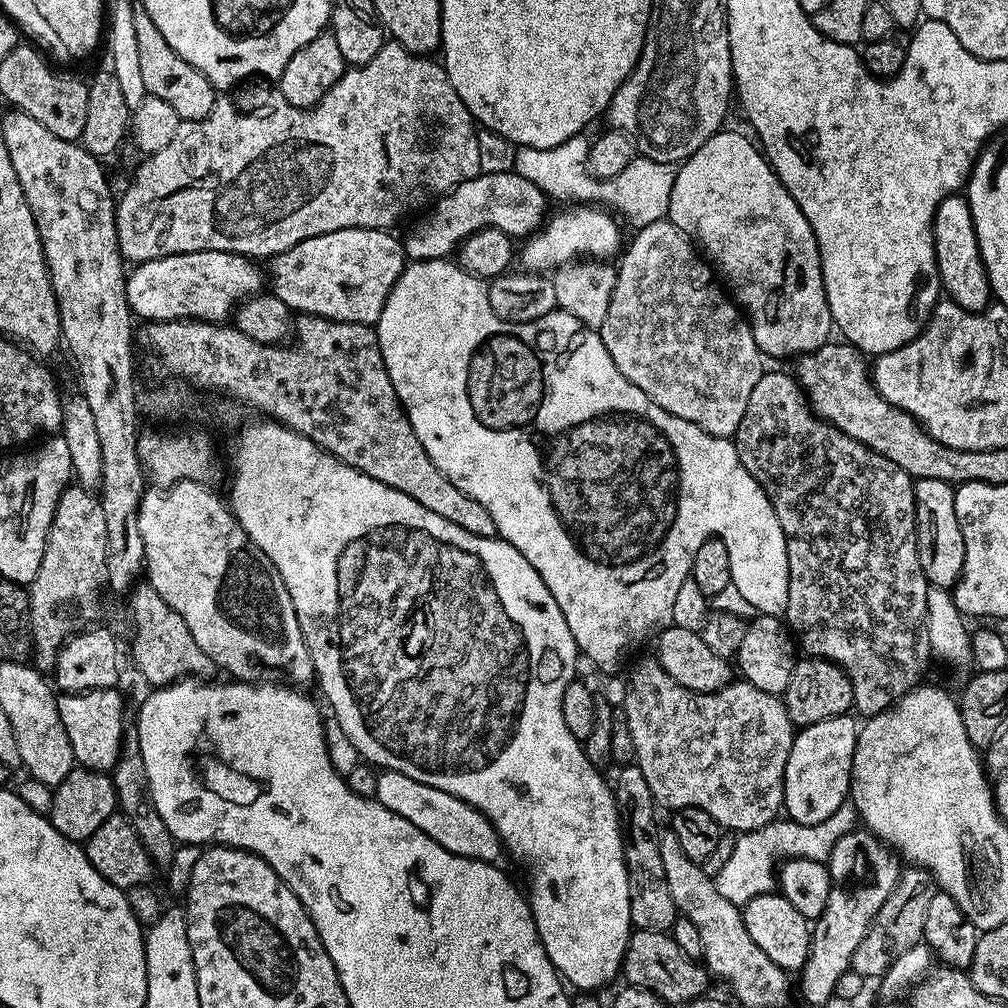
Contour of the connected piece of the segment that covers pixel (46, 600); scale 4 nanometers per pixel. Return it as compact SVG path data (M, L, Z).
M69 486L58 498L42 554L42 566L28 588L30 656L48 674L55 669L60 648L69 636L95 625L100 616L100 591L108 582L106 570L106 514L89 489Z

